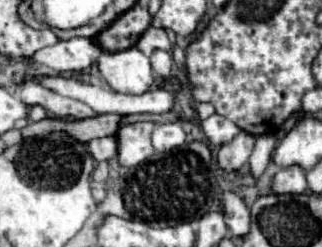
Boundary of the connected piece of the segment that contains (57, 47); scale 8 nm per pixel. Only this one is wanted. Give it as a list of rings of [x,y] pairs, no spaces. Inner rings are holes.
[[[73,37],[69,41],[59,41],[51,47],[41,49],[37,55],[41,59],[41,55],[45,53],[45,57],[51,57],[51,71],[55,73],[63,73],[63,71],[83,71],[87,67],[91,67],[99,55],[101,49],[95,41],[91,41],[89,37]]]

